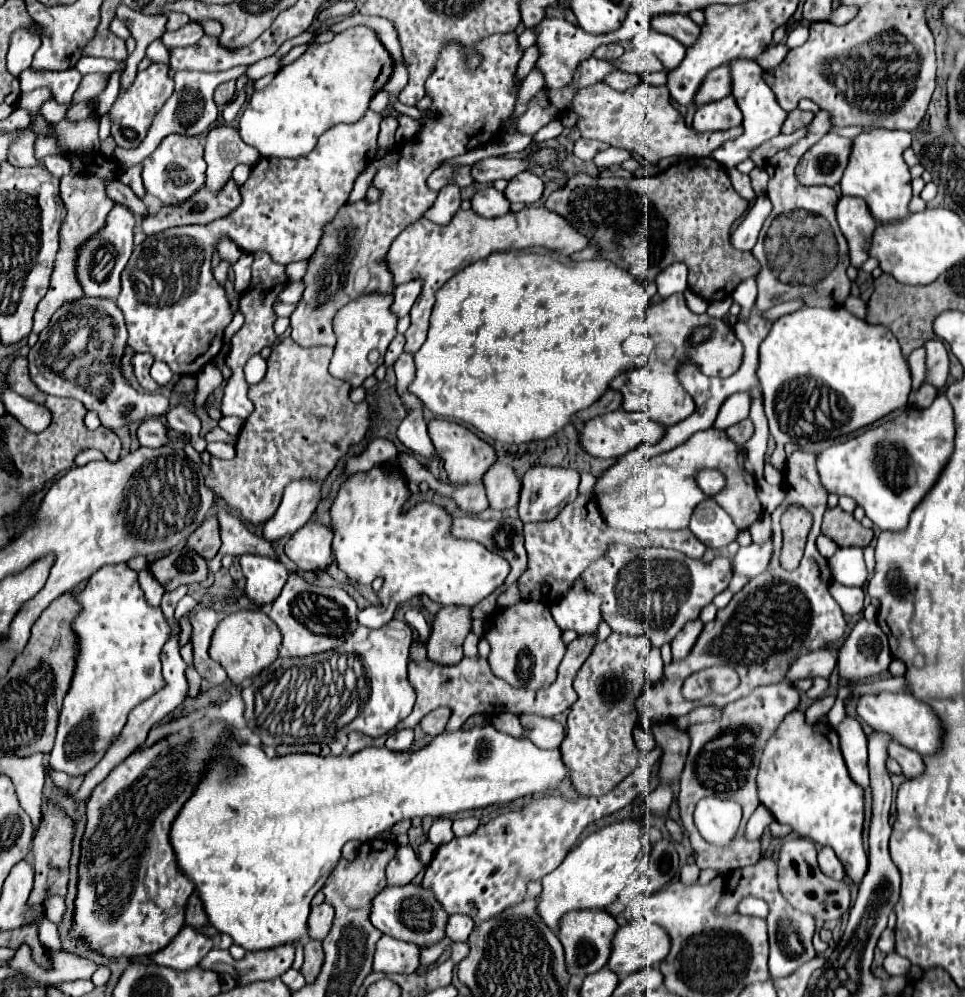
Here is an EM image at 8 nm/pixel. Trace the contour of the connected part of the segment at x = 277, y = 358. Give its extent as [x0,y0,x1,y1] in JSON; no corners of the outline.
[206,338,368,524]

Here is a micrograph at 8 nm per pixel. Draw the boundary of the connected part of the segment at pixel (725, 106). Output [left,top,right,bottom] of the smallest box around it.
[692,96,742,134]

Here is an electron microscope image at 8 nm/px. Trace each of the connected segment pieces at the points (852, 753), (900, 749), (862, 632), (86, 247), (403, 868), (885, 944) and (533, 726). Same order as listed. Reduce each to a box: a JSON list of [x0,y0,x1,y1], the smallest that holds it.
[[836,716,868,788],[888,742,926,778],[838,618,892,680],[76,204,134,298],[386,846,424,886],[878,928,894,954],[522,716,564,748]]

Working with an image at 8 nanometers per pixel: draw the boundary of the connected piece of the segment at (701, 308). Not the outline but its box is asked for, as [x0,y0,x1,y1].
[684,290,708,314]

